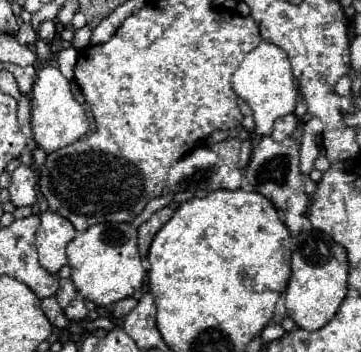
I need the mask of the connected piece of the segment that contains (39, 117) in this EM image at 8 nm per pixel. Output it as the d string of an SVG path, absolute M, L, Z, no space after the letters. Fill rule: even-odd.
M45 66L37 74L33 90L31 90L31 102L33 102L33 106L31 106L33 140L47 154L55 152L59 148L65 148L87 134L87 130L89 130L87 114L83 112L81 104L73 98L71 90L69 90L69 80L55 66Z

